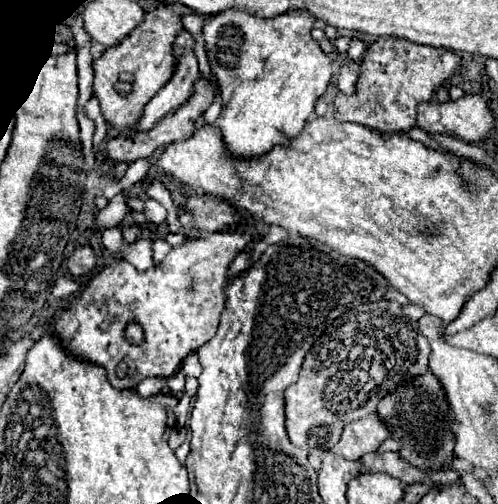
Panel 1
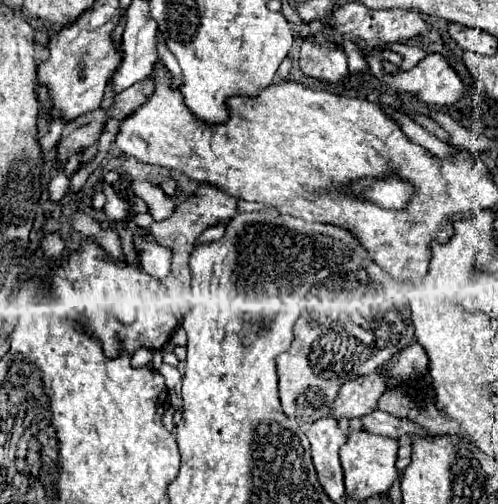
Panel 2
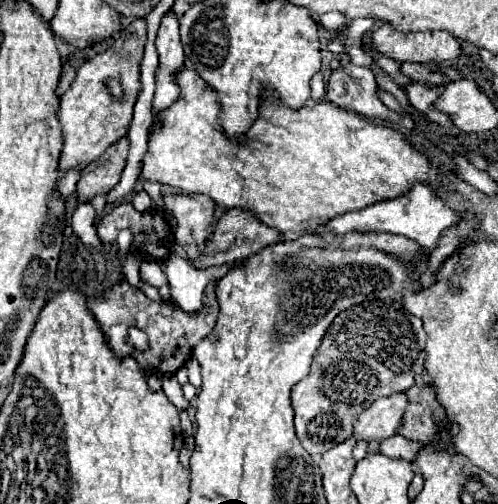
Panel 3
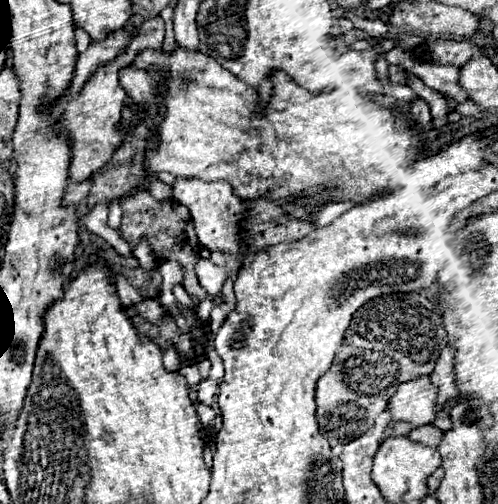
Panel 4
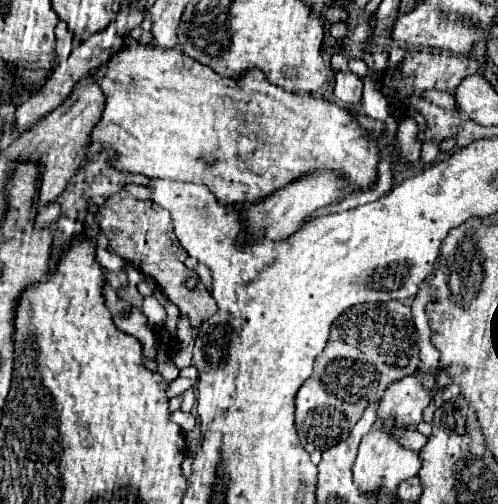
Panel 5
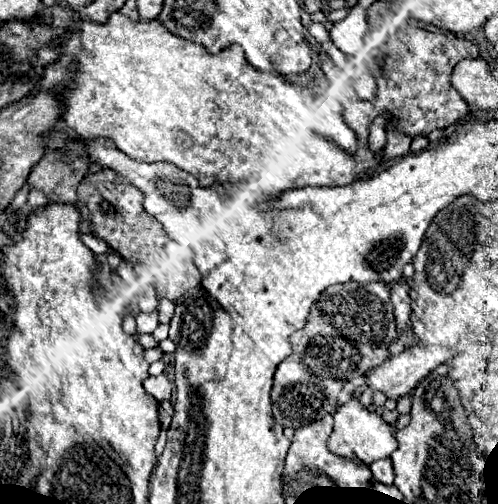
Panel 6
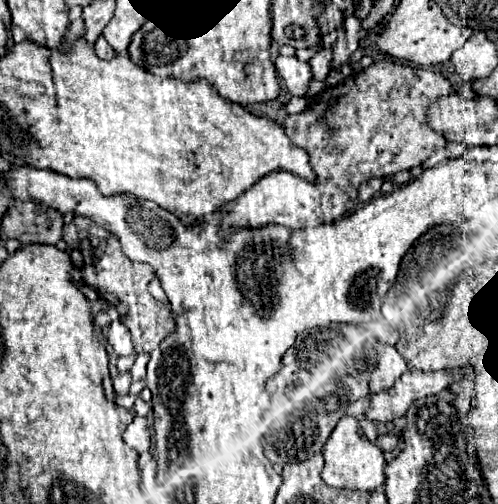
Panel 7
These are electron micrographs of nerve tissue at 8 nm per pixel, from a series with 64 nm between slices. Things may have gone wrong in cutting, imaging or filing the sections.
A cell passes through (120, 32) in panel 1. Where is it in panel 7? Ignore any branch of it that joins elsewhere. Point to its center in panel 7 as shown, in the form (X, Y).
(36, 5)

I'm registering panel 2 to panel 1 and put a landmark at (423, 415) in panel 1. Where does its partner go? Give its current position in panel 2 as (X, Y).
(412, 378)

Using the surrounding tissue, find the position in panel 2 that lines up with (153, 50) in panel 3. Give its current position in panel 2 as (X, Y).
(125, 22)

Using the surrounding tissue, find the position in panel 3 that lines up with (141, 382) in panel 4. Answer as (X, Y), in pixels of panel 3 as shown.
(120, 387)

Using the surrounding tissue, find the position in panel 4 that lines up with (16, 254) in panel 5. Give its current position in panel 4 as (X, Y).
(36, 250)

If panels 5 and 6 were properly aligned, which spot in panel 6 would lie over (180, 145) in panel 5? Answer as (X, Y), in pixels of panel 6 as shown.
(161, 126)

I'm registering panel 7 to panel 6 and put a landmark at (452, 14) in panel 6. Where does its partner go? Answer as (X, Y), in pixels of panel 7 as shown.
(415, 51)

